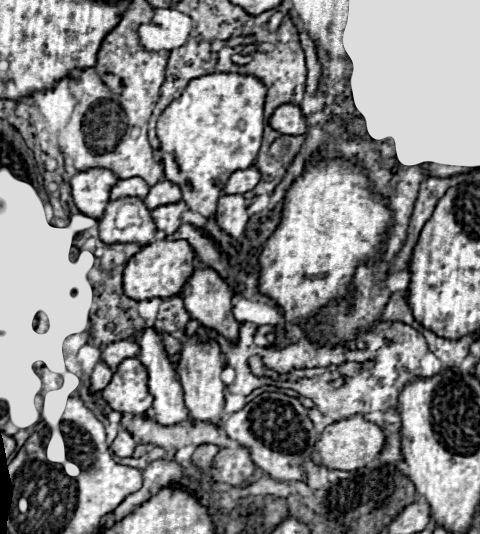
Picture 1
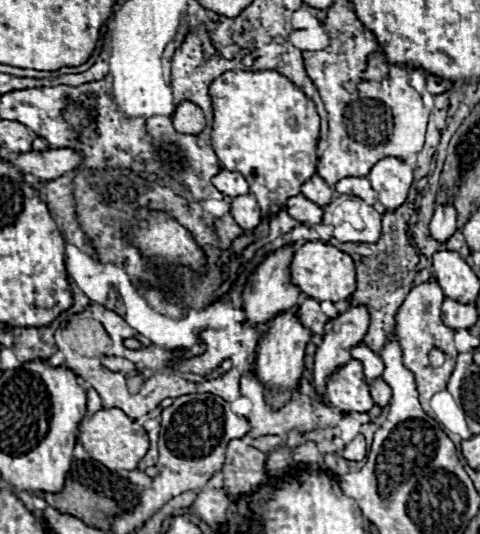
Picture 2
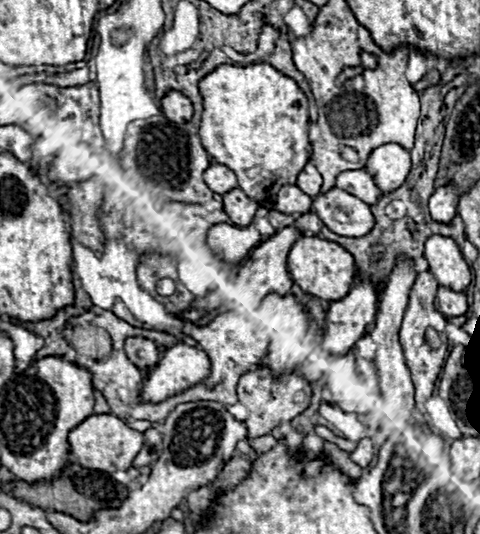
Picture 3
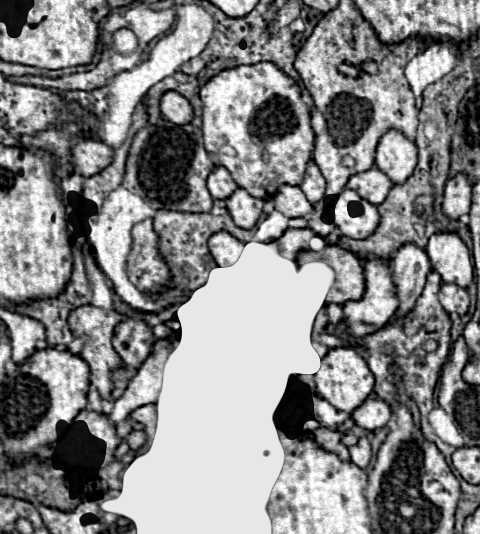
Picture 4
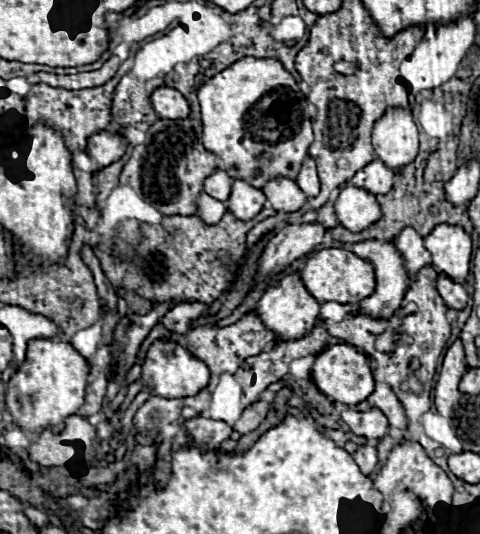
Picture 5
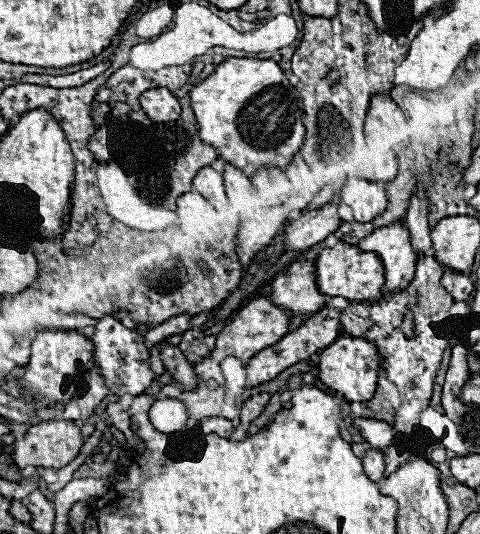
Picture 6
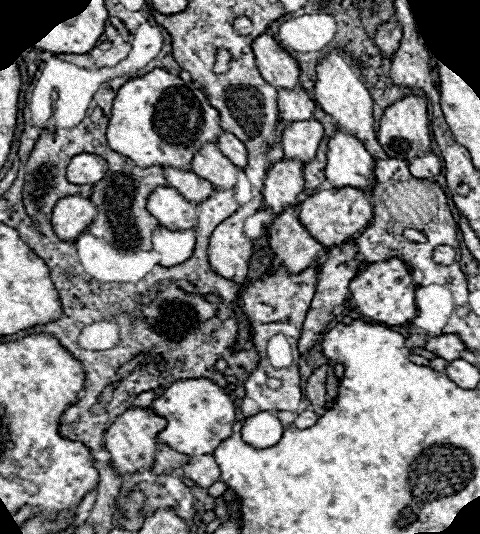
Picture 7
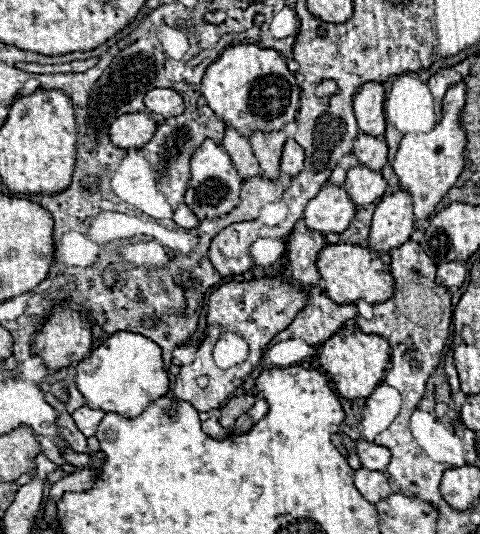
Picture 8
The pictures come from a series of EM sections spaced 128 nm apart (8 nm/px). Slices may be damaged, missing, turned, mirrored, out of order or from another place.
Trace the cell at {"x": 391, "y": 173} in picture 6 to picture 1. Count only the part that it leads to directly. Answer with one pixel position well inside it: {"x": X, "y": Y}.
{"x": 135, "y": 187}

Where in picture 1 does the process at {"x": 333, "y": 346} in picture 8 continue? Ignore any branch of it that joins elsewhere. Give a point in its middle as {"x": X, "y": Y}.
{"x": 127, "y": 394}

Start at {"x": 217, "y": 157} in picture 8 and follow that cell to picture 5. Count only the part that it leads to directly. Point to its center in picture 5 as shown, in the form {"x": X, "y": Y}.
{"x": 218, "y": 186}

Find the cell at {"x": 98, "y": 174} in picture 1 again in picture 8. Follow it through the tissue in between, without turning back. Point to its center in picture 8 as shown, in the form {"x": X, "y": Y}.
{"x": 369, "y": 103}

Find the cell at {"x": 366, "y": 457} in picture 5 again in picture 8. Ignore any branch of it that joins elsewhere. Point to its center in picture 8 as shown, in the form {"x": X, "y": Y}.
{"x": 375, "y": 485}

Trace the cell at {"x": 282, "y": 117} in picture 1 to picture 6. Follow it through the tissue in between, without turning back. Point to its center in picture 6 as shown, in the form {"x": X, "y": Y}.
{"x": 161, "y": 106}

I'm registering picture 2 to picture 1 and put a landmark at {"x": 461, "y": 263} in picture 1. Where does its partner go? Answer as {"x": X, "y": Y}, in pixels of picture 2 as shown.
{"x": 18, "y": 263}

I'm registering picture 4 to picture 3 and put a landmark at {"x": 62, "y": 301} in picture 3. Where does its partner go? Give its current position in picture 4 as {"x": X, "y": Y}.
{"x": 57, "y": 296}

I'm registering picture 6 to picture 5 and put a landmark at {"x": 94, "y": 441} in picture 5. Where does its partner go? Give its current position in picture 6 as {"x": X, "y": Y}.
{"x": 99, "y": 438}

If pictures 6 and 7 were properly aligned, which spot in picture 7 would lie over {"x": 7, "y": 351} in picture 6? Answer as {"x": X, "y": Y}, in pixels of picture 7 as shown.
{"x": 87, "y": 469}

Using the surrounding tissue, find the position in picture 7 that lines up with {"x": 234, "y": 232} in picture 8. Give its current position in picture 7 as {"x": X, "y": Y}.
{"x": 216, "y": 241}

